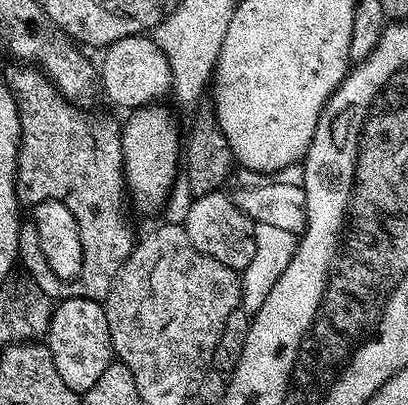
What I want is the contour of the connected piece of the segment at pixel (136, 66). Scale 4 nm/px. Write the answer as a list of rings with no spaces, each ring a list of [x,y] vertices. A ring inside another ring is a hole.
[[[147,34],[131,35],[119,39],[117,43],[108,44],[103,55],[102,91],[112,95],[114,102],[121,103],[122,106],[128,107],[127,109],[155,104],[163,100],[160,98],[164,94],[172,91],[172,70],[155,38]]]

